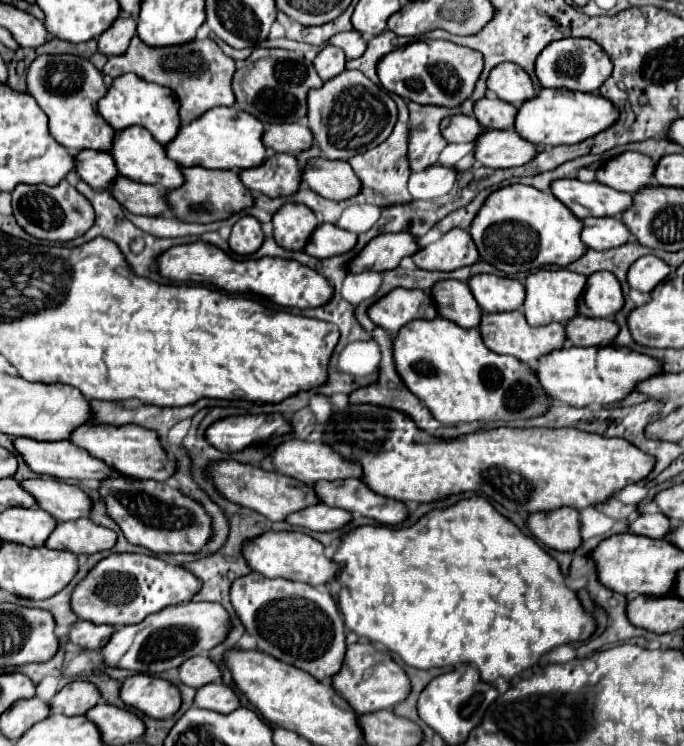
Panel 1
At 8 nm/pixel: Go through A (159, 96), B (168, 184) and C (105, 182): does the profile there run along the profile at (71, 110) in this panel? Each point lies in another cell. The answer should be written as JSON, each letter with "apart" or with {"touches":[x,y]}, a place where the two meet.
{"A":{"touches":[103,116]},"B":{"touches":[114,141]},"C":{"touches":[92,149]}}

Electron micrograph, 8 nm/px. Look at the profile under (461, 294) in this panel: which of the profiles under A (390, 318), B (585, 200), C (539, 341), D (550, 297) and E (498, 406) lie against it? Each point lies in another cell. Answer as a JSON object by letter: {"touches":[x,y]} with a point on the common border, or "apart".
{"A":{"touches":[434,304]},"B":"apart","C":{"touches":[480,319]},"D":"apart","E":{"touches":[456,323]}}

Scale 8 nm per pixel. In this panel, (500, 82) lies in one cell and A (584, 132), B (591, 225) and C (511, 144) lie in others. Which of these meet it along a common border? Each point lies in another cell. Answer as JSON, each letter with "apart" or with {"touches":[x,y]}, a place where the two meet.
{"A":{"touches":[528,99]},"B":"apart","C":"apart"}

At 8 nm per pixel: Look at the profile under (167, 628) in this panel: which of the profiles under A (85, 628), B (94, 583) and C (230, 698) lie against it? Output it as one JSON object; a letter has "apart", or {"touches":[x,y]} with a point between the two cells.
{"A":{"touches":[109,640]},"B":{"touches":[154,613]},"C":"apart"}

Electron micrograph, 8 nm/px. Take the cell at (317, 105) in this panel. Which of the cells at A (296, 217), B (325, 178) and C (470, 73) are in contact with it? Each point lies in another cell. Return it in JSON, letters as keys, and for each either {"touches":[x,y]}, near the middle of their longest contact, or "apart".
{"A":"apart","B":{"touches":[333,159]},"C":{"touches":[385,89]}}

